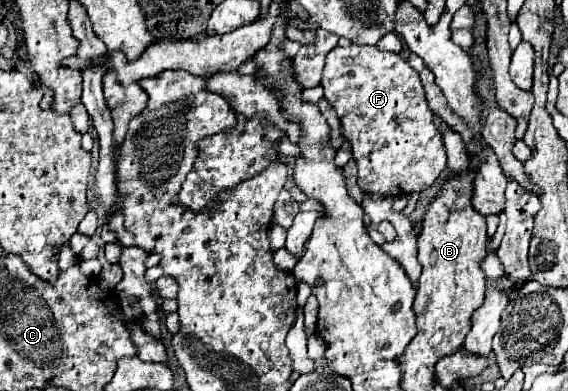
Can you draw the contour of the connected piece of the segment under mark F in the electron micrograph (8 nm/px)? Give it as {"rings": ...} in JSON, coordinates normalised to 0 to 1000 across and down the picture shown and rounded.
{"rings":[[[590,120],[572,151],[565,223],[572,228],[572,253],[590,279],[600,309],[604,350],[618,371],[618,391],[632,432],[629,468],[643,494],[692,504],[727,488],[745,494],[773,458],[776,437],[787,422],[780,340],[762,315],[762,289],[752,274],[738,187],[717,156],[710,156],[706,141],[667,130],[664,120]]]}

